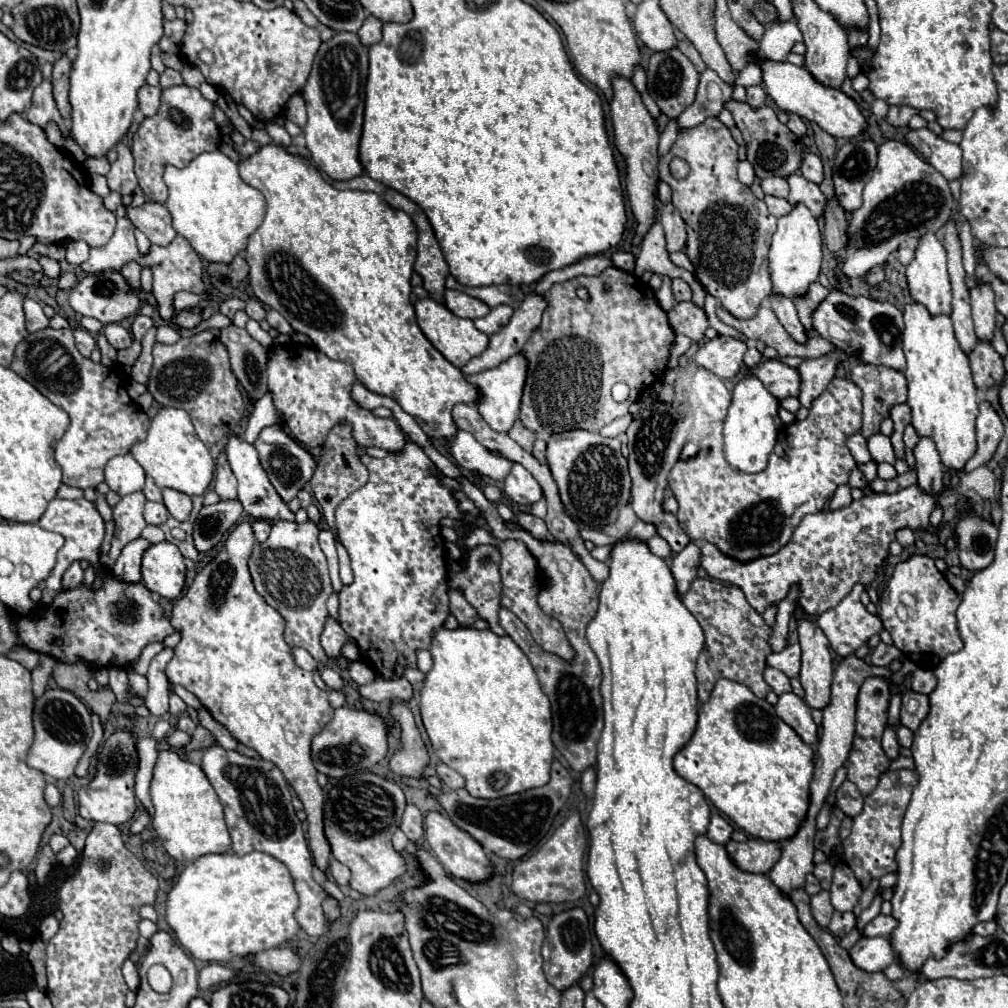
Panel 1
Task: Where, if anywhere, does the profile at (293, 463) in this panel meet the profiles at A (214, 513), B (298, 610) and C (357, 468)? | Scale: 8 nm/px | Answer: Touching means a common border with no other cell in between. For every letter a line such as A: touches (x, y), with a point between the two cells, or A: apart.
A: apart
B: apart
C: touches (312, 474)

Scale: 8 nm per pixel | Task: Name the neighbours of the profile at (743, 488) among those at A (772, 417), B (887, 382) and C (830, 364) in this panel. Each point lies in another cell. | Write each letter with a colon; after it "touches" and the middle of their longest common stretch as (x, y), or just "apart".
A: touches (734, 468)
B: touches (861, 400)
C: touches (821, 393)

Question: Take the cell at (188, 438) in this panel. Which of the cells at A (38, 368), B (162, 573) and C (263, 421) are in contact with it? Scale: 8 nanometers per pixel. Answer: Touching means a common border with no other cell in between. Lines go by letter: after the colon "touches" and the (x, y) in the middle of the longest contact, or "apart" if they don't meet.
A: touches (146, 434)
B: apart
C: apart

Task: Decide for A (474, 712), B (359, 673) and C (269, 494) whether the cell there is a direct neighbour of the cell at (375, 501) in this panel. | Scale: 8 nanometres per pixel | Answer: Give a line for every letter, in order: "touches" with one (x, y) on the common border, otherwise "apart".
A: touches (434, 636)
B: touches (371, 666)
C: apart

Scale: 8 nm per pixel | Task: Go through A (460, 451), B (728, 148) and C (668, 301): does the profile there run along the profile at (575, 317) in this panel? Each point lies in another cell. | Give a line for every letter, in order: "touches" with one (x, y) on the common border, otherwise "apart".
A: apart
B: apart
C: touches (659, 303)

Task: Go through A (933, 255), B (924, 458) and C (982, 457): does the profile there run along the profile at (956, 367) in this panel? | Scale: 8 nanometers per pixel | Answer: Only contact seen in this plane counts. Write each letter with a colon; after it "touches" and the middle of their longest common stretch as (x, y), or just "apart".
A: touches (929, 311)
B: touches (936, 449)
C: touches (976, 435)

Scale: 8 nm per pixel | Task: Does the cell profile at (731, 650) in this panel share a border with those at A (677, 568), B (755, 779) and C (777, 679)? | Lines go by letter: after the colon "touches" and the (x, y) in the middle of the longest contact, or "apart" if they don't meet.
A: touches (690, 586)
B: touches (737, 682)
C: touches (765, 679)

